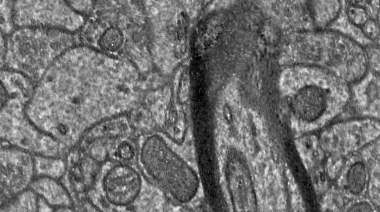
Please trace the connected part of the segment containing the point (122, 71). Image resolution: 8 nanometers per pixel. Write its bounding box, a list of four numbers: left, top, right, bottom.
[25,44,142,150]

